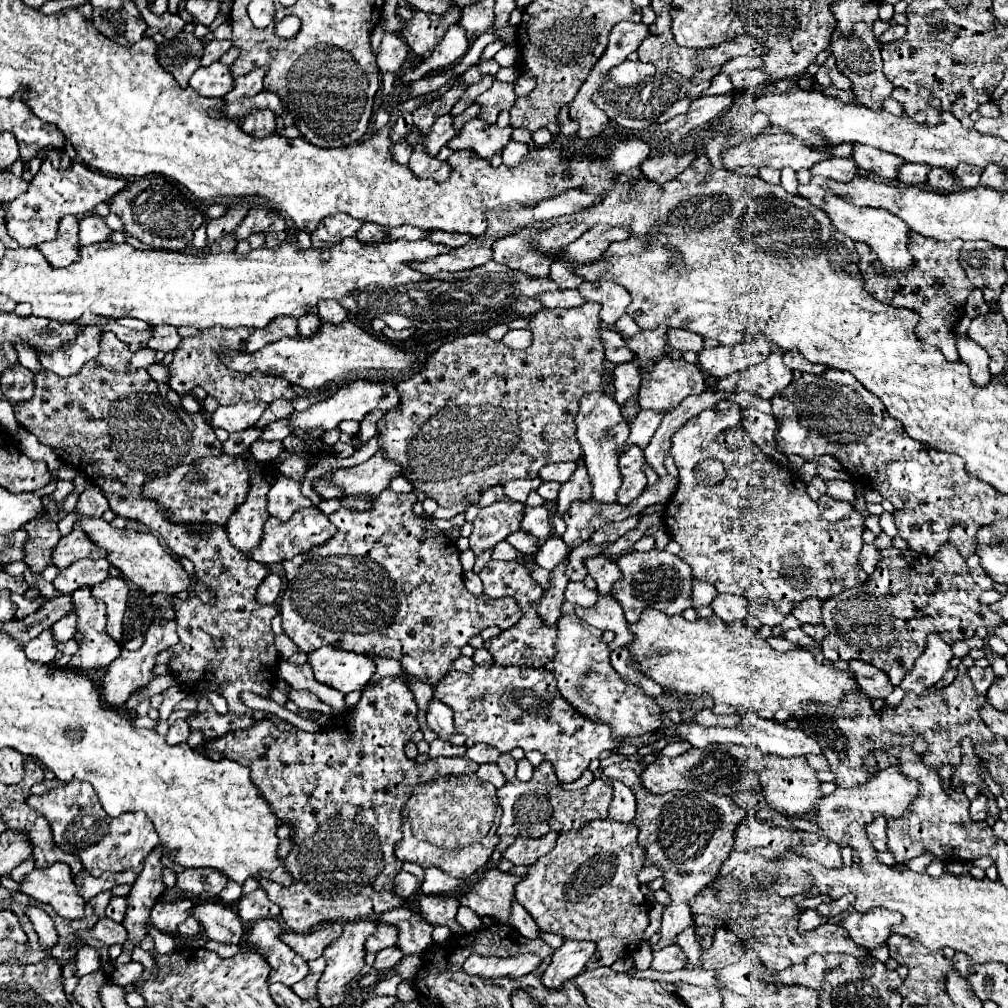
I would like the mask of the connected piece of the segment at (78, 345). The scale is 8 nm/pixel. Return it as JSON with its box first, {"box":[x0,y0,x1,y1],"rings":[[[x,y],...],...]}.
{"box":[38,325,102,377],"rings":[[[96,325],[82,327],[82,335],[66,351],[56,351],[54,355],[38,355],[44,369],[60,375],[70,377],[80,371],[82,365],[86,365],[90,359],[94,359],[100,351],[100,335],[102,329]]]}

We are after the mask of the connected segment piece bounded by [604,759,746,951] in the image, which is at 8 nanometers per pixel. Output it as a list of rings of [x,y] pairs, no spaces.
[[[626,759],[618,765],[606,767],[604,775],[622,781],[636,795],[638,807],[632,825],[638,827],[638,845],[644,847],[644,865],[654,865],[664,873],[664,889],[672,897],[672,903],[662,913],[660,941],[652,945],[652,951],[660,951],[672,945],[678,933],[694,925],[688,899],[716,879],[722,861],[730,855],[734,827],[746,817],[746,809],[734,803],[730,797],[720,797],[714,793],[670,791],[664,795],[654,795],[642,787],[642,769],[646,769],[646,765]]]

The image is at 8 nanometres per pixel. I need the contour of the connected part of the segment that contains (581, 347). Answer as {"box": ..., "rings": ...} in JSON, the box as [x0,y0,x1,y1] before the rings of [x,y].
{"box":[378,303,604,507],"rings":[[[584,303],[582,307],[576,309],[544,309],[540,311],[532,321],[532,345],[528,349],[514,351],[502,341],[490,339],[486,333],[472,333],[466,337],[456,337],[454,341],[444,343],[426,363],[426,369],[410,375],[410,379],[400,381],[396,385],[400,403],[396,409],[386,411],[384,417],[378,421],[378,441],[380,441],[380,451],[384,453],[386,459],[402,465],[402,473],[410,475],[410,485],[424,493],[426,497],[434,499],[440,507],[454,507],[462,503],[464,499],[470,501],[470,505],[478,505],[482,493],[494,485],[504,485],[512,479],[534,479],[538,477],[540,469],[546,463],[556,463],[556,461],[578,461],[582,457],[582,451],[578,447],[576,435],[574,435],[574,417],[578,413],[578,401],[580,397],[588,393],[602,393],[604,391],[604,343],[600,337],[600,305],[598,303]]]}

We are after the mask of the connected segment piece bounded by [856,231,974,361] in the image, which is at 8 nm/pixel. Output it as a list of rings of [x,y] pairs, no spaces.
[[[910,231],[910,253],[914,257],[914,271],[906,271],[906,275],[882,275],[880,267],[866,257],[870,249],[864,243],[856,243],[856,251],[860,255],[860,275],[864,279],[864,289],[872,293],[878,301],[888,305],[904,305],[920,315],[920,325],[926,327],[926,343],[938,345],[948,361],[958,359],[956,351],[956,335],[954,325],[964,317],[964,305],[968,295],[974,291],[966,271],[958,263],[958,245],[942,243],[938,239],[922,237]]]

